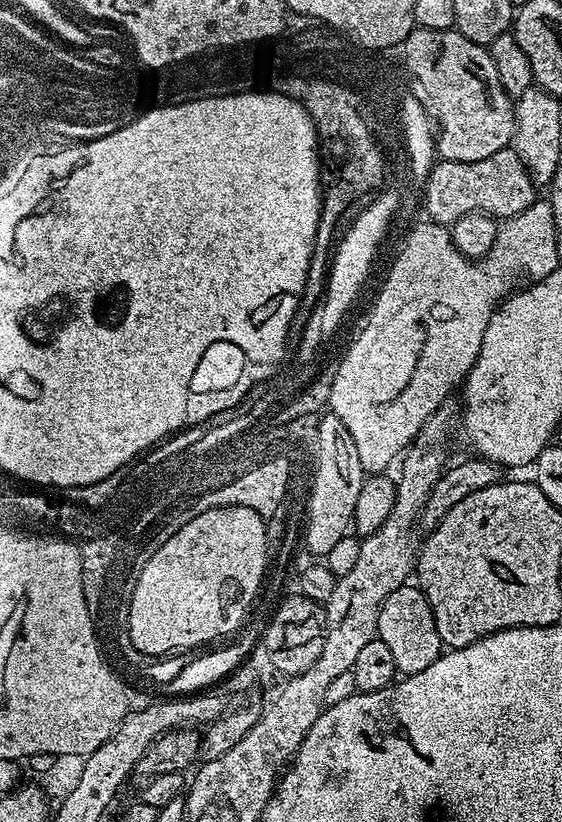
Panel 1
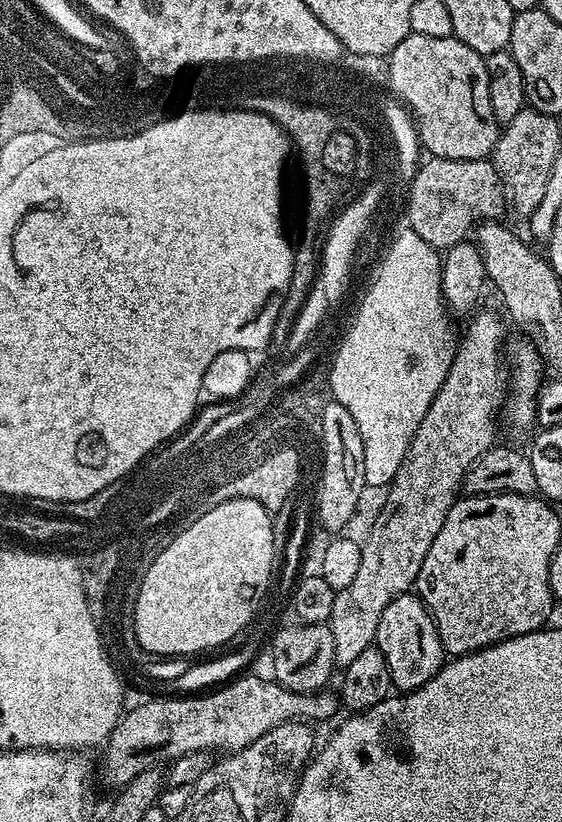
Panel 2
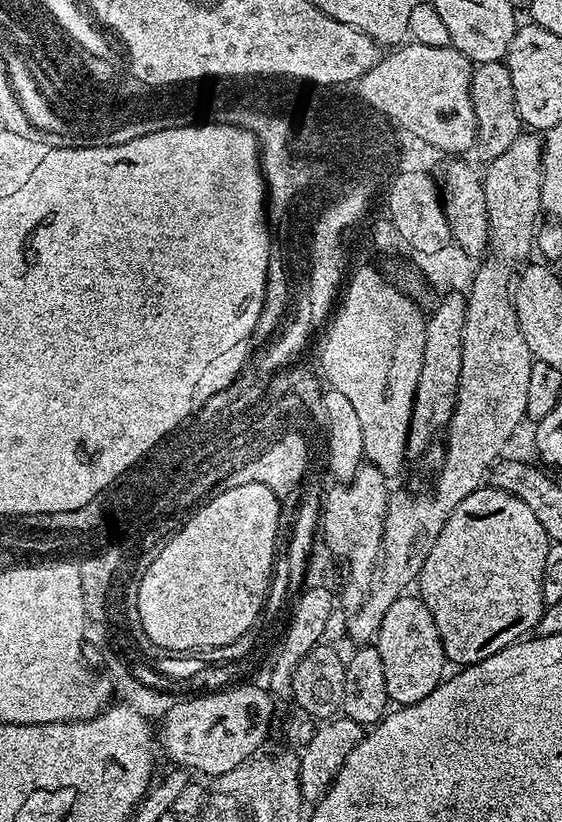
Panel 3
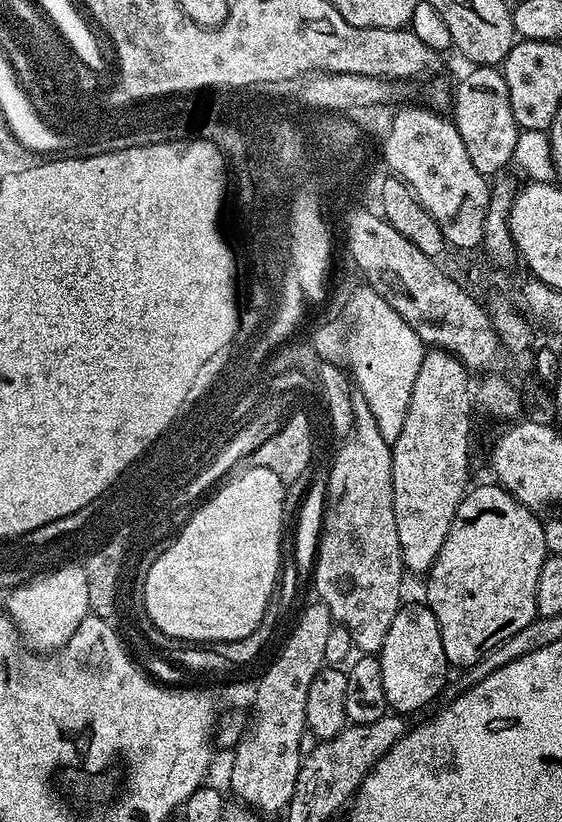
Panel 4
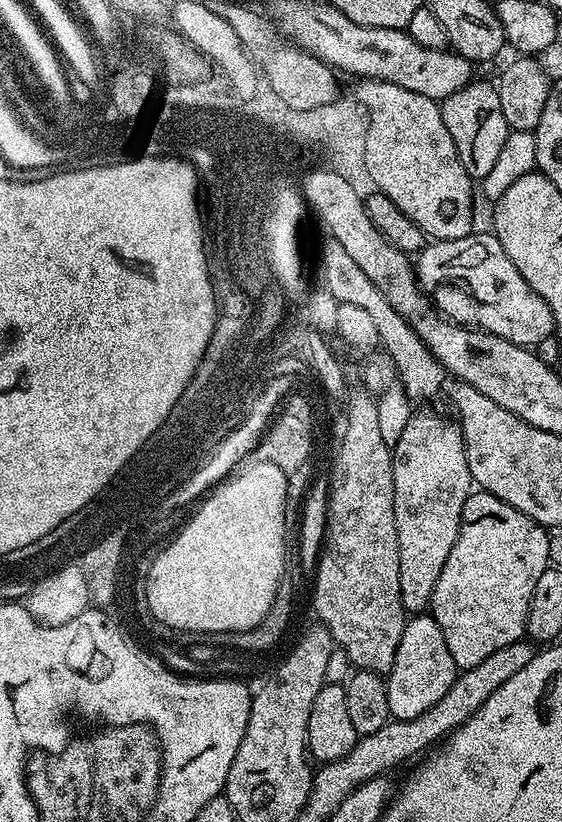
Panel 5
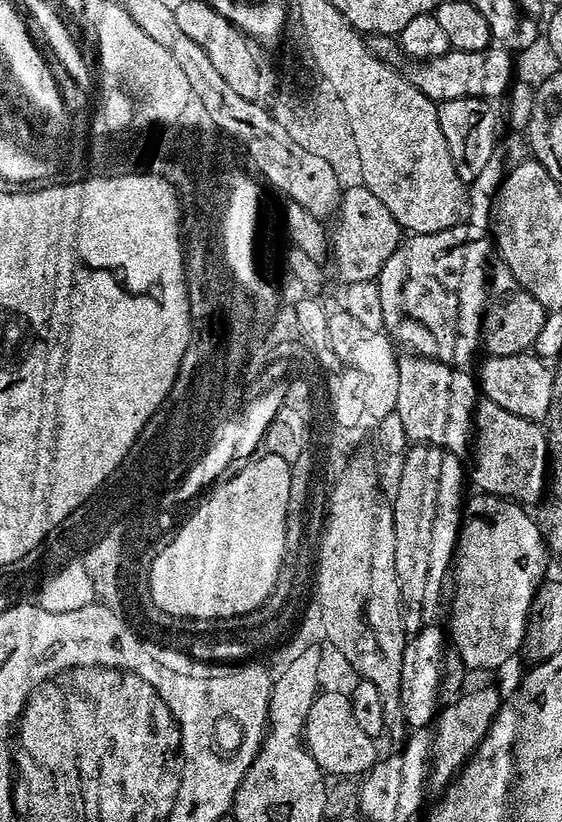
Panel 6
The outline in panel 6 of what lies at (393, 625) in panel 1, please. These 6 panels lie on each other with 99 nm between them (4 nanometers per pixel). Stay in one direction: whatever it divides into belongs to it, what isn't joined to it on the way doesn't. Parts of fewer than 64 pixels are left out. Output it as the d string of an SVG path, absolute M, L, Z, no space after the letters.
M429 626L415 633L405 643L402 658L402 710L405 725L412 730L429 727L440 715L441 708L461 695L465 687L464 675L465 666L443 627Z

